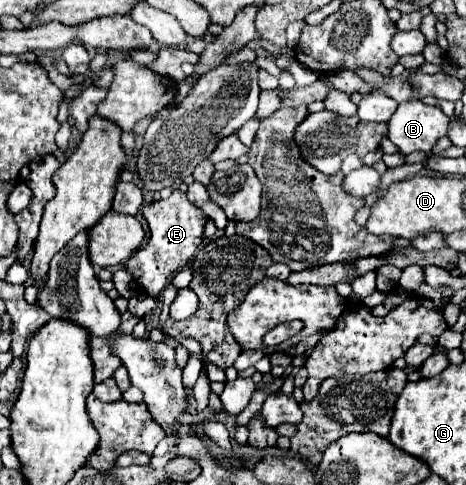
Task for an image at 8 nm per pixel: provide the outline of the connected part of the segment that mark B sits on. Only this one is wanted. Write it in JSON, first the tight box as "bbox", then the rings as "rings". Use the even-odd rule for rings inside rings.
{"bbox":[388,100,450,154],"rings":[[[420,100],[402,102],[388,122],[388,138],[400,154],[430,152],[432,146],[446,136],[450,118],[436,106],[426,106]]]}

